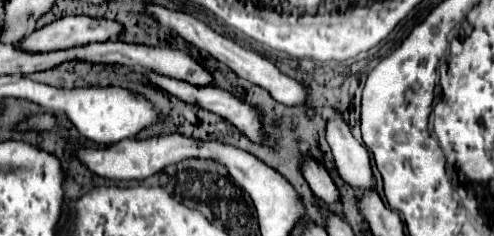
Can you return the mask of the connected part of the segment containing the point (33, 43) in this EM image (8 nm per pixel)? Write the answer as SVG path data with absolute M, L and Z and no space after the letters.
M62 16L52 24L30 32L20 48L30 52L52 52L66 50L74 46L84 46L90 42L118 40L124 32L124 26L108 18L90 18L90 16Z

